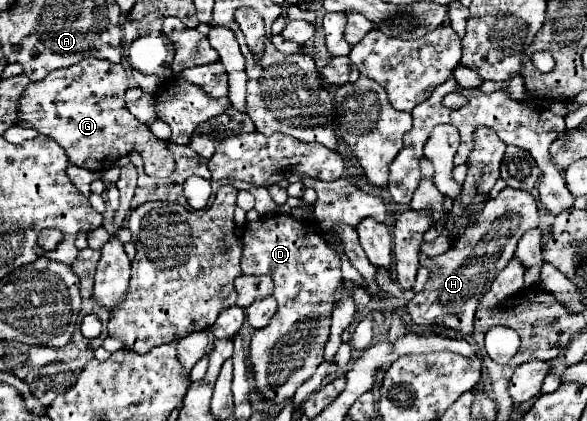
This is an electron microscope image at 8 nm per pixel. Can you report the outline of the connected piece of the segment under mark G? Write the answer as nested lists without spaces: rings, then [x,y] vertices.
[[[83,59],[73,67],[51,71],[41,83],[29,83],[19,99],[17,125],[49,135],[65,149],[69,161],[77,167],[105,171],[115,165],[117,159],[139,153],[149,177],[169,177],[175,169],[173,155],[165,141],[157,139],[147,125],[127,111],[123,99],[127,87],[129,77],[123,65],[115,65],[107,59]]]

